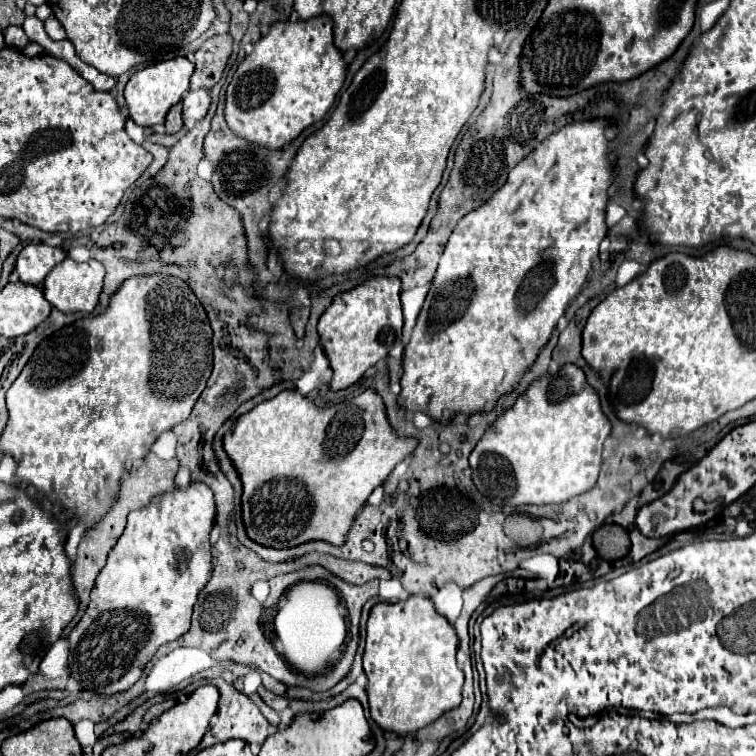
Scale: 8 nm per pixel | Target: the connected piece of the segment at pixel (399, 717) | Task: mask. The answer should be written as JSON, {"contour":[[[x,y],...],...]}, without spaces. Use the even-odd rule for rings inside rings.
{"contour":[[[411,596],[405,602],[379,602],[367,620],[367,644],[363,670],[367,674],[367,694],[371,718],[381,730],[405,736],[435,722],[443,712],[461,704],[463,672],[455,662],[457,634],[453,626],[437,614],[433,602]]]}

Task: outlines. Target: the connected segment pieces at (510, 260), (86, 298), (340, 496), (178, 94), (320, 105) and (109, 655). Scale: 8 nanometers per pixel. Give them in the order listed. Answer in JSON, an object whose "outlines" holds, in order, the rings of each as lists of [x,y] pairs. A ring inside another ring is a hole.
{"outlines":[[[[585,120],[585,122],[575,122],[569,126],[563,126],[559,130],[559,134],[553,134],[553,138],[547,138],[541,146],[537,146],[537,150],[533,150],[533,154],[529,154],[529,158],[525,158],[525,162],[519,162],[509,172],[505,186],[501,190],[497,190],[497,194],[493,194],[493,198],[485,206],[479,206],[477,210],[465,214],[465,218],[461,218],[461,222],[455,226],[453,234],[449,236],[447,246],[441,254],[431,290],[425,298],[425,304],[419,312],[417,324],[411,332],[411,340],[405,346],[399,404],[405,408],[407,414],[423,412],[439,422],[445,412],[449,412],[451,420],[459,414],[469,418],[473,414],[485,412],[487,402],[497,402],[499,398],[507,396],[509,392],[513,392],[517,388],[523,372],[535,362],[539,350],[549,342],[549,336],[551,336],[557,320],[565,314],[567,304],[571,302],[571,298],[575,298],[581,292],[581,288],[587,280],[587,274],[591,270],[591,264],[599,256],[599,244],[607,234],[603,208],[609,200],[607,190],[613,184],[613,164],[607,160],[607,150],[609,150],[609,140],[605,136],[607,126],[609,126],[607,120]]],[[[65,258],[65,262],[57,264],[47,274],[45,284],[43,284],[43,294],[51,302],[51,306],[55,306],[57,310],[61,310],[65,314],[93,312],[93,308],[99,302],[101,288],[103,288],[103,276],[105,276],[105,268],[97,260],[89,260],[89,262],[79,264],[79,262],[71,260],[71,258]]],[[[283,390],[275,398],[265,400],[251,412],[243,414],[233,430],[223,436],[223,450],[231,458],[243,484],[241,514],[245,532],[261,546],[279,550],[311,540],[341,546],[369,494],[385,482],[393,468],[405,460],[415,446],[415,438],[399,438],[393,434],[385,416],[383,400],[373,390],[365,390],[353,400],[327,408],[317,408],[305,396],[293,390]]],[[[183,56],[137,70],[129,78],[125,92],[123,92],[129,116],[135,120],[135,124],[139,124],[139,126],[165,124],[165,114],[169,112],[169,108],[175,106],[183,98],[183,94],[189,90],[189,78],[191,78],[193,70],[195,70],[193,62],[189,62]]],[[[315,16],[305,22],[277,22],[271,26],[257,44],[253,54],[249,54],[235,70],[231,84],[227,86],[225,98],[225,120],[233,134],[277,150],[295,140],[307,126],[319,122],[335,102],[337,92],[341,90],[347,74],[347,64],[343,54],[333,44],[333,24],[329,16]]],[[[195,482],[195,484],[189,484],[189,488],[185,490],[173,490],[161,498],[153,498],[153,504],[141,508],[141,510],[133,510],[129,514],[129,520],[127,520],[127,528],[125,532],[121,534],[119,542],[115,544],[115,548],[109,552],[107,556],[107,564],[103,566],[103,570],[99,572],[97,580],[95,580],[95,586],[91,590],[91,602],[85,610],[85,614],[81,616],[81,620],[77,622],[77,626],[69,632],[67,636],[67,642],[69,642],[69,674],[81,684],[83,690],[93,690],[95,694],[103,694],[103,696],[111,696],[111,694],[117,694],[117,692],[125,692],[129,690],[143,674],[143,668],[145,664],[153,658],[153,654],[157,652],[157,648],[165,642],[171,642],[171,640],[177,640],[179,636],[183,636],[189,626],[191,626],[191,610],[197,602],[197,596],[199,592],[205,588],[207,580],[211,578],[211,544],[209,544],[209,532],[213,528],[213,514],[215,514],[215,502],[213,502],[213,492],[207,488],[207,486],[201,486],[201,482]]]]}

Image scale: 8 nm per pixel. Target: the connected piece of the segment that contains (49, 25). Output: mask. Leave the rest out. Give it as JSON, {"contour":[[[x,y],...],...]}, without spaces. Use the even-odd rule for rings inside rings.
{"contour":[[[49,16],[49,18],[45,20],[45,32],[47,32],[49,38],[53,38],[53,40],[63,40],[63,38],[67,36],[65,30],[63,30],[63,26],[57,22],[55,16]]]}

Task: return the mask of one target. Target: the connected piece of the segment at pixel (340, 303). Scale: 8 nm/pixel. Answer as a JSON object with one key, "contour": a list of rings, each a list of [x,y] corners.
{"contour":[[[373,278],[349,292],[337,294],[331,306],[323,312],[317,330],[333,370],[329,390],[337,392],[353,386],[371,366],[385,360],[391,348],[401,342],[403,312],[399,290],[401,282],[397,278]]]}

